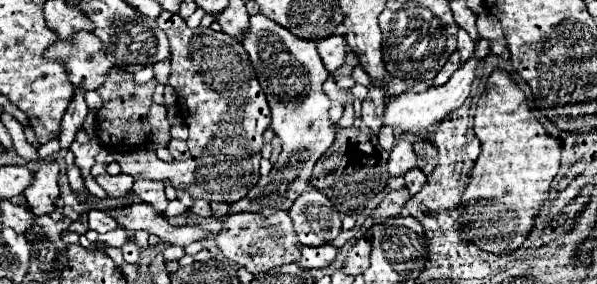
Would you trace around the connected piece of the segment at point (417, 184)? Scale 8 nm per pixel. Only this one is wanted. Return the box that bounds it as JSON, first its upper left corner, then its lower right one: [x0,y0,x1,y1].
[404,169,426,197]

